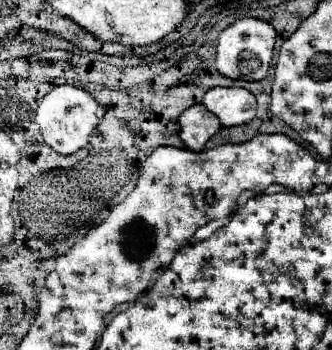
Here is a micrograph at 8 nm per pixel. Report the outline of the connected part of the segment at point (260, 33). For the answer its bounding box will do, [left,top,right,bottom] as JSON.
[216,18,276,80]

